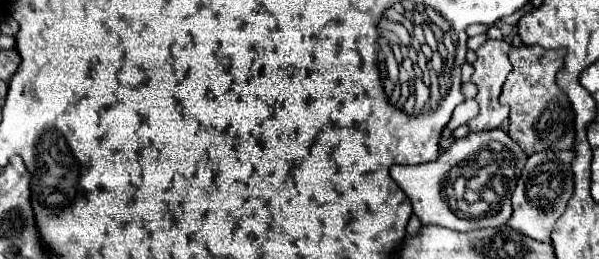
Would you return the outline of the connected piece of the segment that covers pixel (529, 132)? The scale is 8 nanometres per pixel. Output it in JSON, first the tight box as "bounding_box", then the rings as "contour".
{"bounding_box":[500,47,574,155],"contour":[[[512,47],[510,63],[512,73],[506,77],[502,87],[500,103],[510,107],[510,131],[508,135],[522,147],[526,155],[540,151],[564,151],[574,145],[574,113],[566,95],[558,89],[554,75],[564,63],[564,49],[542,49],[534,47]]]}

